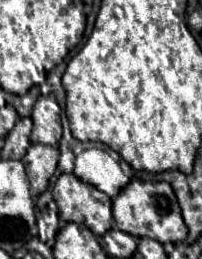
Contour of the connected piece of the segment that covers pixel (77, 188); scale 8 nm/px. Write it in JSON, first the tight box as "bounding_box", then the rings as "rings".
{"bounding_box":[53,175,113,235],"rings":[[[61,175],[57,179],[53,199],[63,221],[87,225],[95,235],[105,235],[113,227],[111,197],[97,187],[79,181],[75,175]]]}

